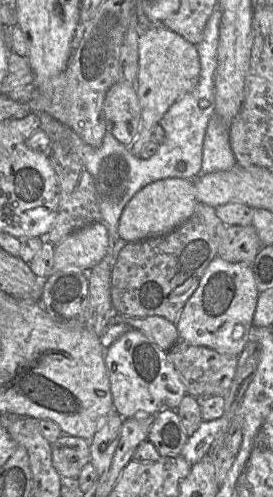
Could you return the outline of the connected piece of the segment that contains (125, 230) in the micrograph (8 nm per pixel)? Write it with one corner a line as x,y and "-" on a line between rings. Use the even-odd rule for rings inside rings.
168,178
150,183
126,204
119,219
119,238
134,243
167,235
190,218
196,203
194,180

